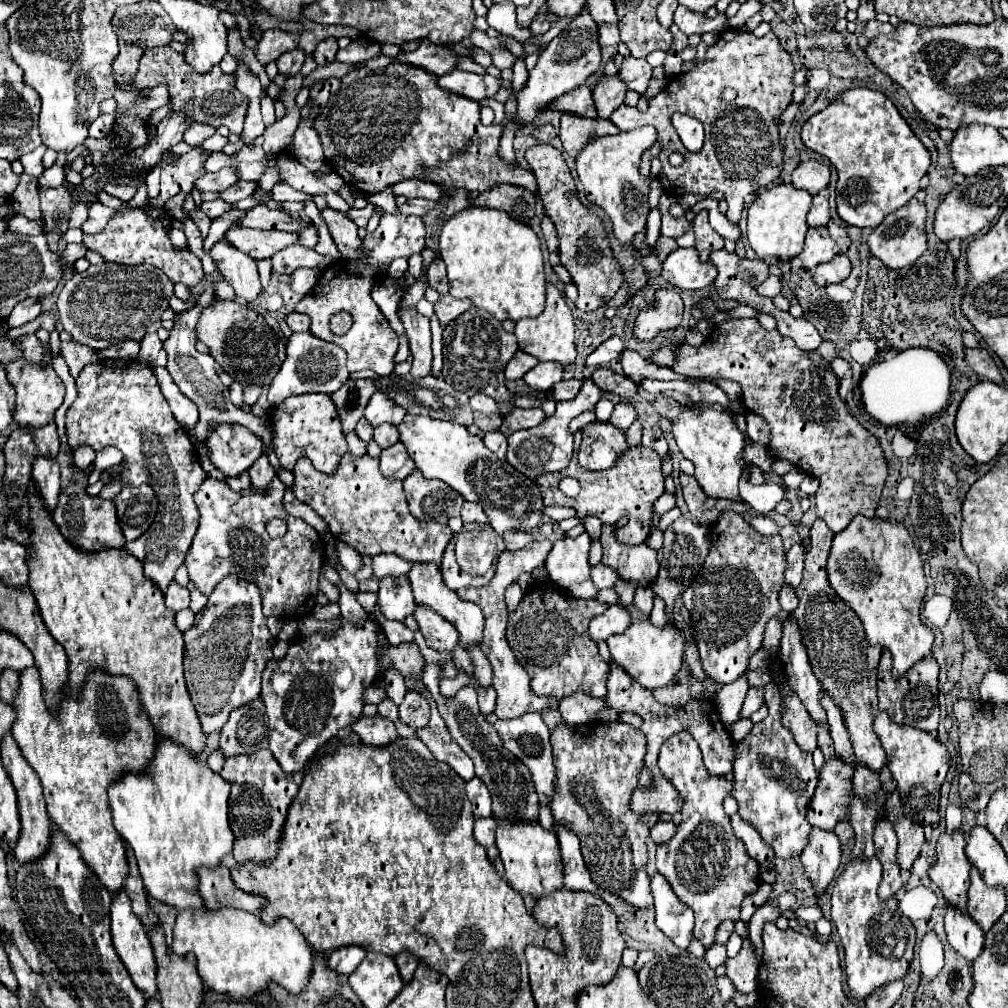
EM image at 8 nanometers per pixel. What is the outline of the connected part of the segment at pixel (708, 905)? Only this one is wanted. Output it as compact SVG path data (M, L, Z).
M679 732L671 736L659 752L659 768L661 772L673 782L673 786L683 796L683 822L677 826L675 836L665 842L663 846L657 846L657 870L665 876L665 880L671 884L673 892L681 902L685 902L695 912L695 938L703 946L711 946L715 942L715 932L723 920L739 920L739 908L745 896L753 894L759 886L759 864L747 854L743 842L739 842L731 830L729 816L723 810L723 800L731 792L731 782L725 778L713 776L707 772L701 760L701 750L697 742L687 732Z

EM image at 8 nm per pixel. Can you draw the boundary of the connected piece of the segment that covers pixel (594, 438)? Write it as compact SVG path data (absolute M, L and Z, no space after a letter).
M589 422L581 428L583 442L579 450L579 464L585 470L607 470L615 464L615 458L629 448L625 432L605 422Z

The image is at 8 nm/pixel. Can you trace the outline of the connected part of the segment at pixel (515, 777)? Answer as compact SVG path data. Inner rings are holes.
M461 688L457 696L443 698L439 692L433 692L433 698L443 714L443 720L447 722L447 728L453 736L453 740L469 754L469 758L475 764L475 776L485 782L485 786L491 792L493 800L493 816L497 820L507 822L535 822L539 820L539 794L535 790L535 784L531 780L531 772L523 762L519 762L515 756L505 750L501 738L497 736L497 730L485 722L479 706L477 706L477 692L475 688Z

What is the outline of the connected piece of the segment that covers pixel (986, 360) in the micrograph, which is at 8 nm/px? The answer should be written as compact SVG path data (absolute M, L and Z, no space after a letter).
M965 346L965 362L975 370L975 374L981 380L991 380L995 384L1003 384L999 368L995 366L993 358L987 354L987 350L983 346L975 346L975 348Z

